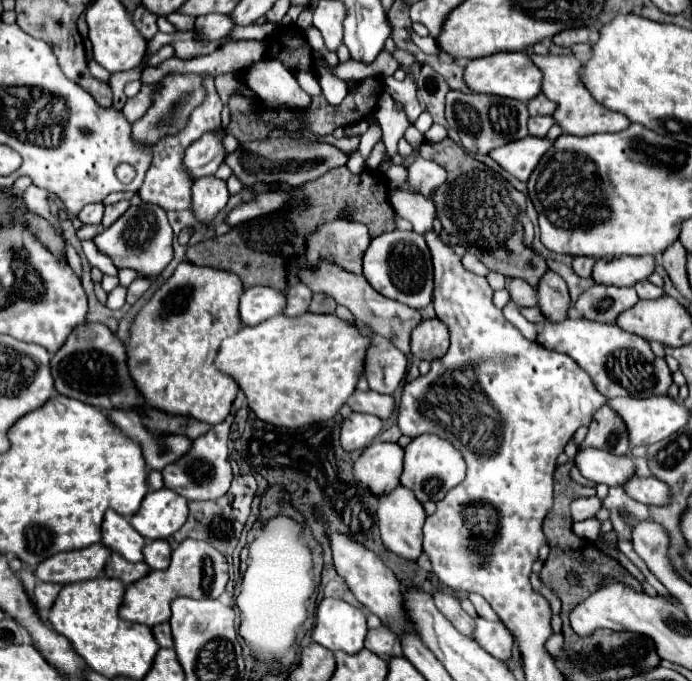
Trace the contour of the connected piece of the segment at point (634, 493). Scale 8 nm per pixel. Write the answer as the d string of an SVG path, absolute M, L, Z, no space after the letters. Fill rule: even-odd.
M633 474L625 484L623 490L637 502L643 502L647 506L663 506L667 504L667 484L657 478L641 478Z

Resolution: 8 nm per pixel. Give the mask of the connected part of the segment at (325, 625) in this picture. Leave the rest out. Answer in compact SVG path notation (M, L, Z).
M323 598L321 600L321 604L317 608L317 624L311 632L311 638L317 644L329 648L331 652L343 650L347 654L357 654L363 648L365 636L367 636L367 618L359 608L347 604L345 600L339 600L339 598Z

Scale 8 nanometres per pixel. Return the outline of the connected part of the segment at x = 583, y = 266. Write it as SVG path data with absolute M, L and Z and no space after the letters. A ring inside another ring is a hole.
M577 256L577 258L573 258L573 272L577 276L581 276L581 278L589 278L591 276L591 270L593 270L593 264L595 264L593 258Z

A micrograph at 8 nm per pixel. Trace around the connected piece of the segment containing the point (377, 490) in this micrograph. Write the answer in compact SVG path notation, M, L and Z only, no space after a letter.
M373 442L363 450L353 466L355 480L367 486L373 494L389 494L399 486L403 470L403 448L393 442Z

